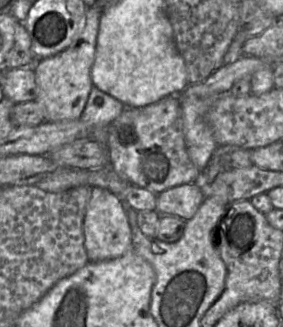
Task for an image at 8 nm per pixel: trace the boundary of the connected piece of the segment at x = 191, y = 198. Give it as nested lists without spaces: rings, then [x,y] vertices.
[[[199,183],[183,184],[157,195],[156,211],[160,215],[171,215],[191,219],[205,198],[205,188]]]

